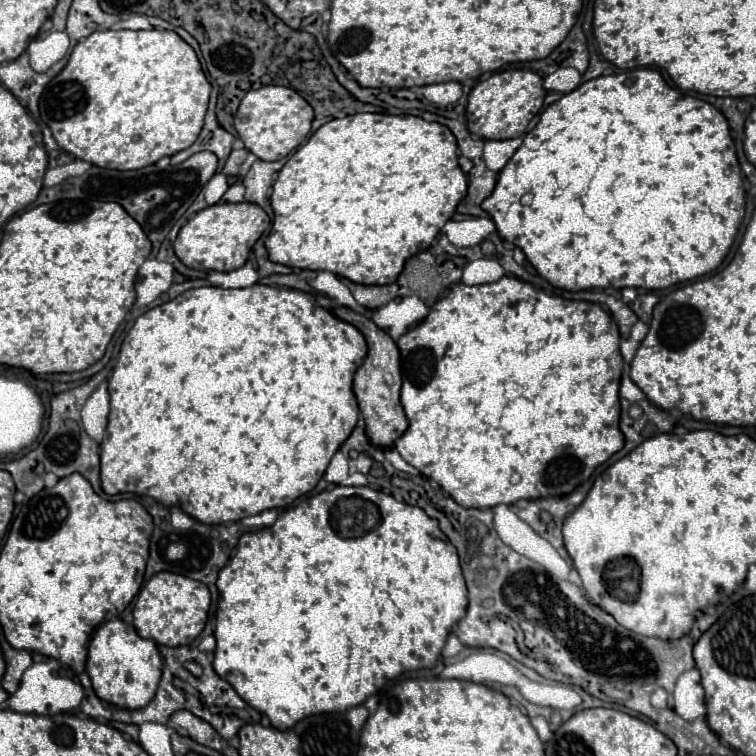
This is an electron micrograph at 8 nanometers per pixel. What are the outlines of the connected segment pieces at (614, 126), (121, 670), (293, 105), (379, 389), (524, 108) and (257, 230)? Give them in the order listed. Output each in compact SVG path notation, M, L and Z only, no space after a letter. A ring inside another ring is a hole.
M631 69L617 75L597 77L591 81L585 81L575 91L563 95L557 103L549 105L541 117L539 123L523 137L523 145L515 151L515 155L509 159L509 163L501 169L495 191L491 197L487 197L481 205L491 219L497 225L497 231L501 239L513 243L519 247L529 263L543 275L551 285L567 291L581 291L591 287L645 287L645 289L665 289L675 283L691 281L697 277L703 277L711 271L715 271L725 255L729 253L729 247L733 245L737 227L745 215L745 199L741 189L741 169L737 163L735 145L729 135L727 119L721 111L717 111L713 105L697 99L697 97L679 97L675 89L671 89L659 71L655 69ZM531 195L531 203L523 205L523 197Z
M121 619L103 623L89 643L87 673L91 677L93 691L101 701L107 701L119 709L145 707L155 697L157 685L161 681L161 669L163 659L159 655L157 643L153 639L139 637L135 627Z
M267 85L247 91L239 111L235 115L235 129L245 149L257 155L261 161L279 161L293 153L307 137L313 121L311 105L289 87Z
M331 307L331 313L335 317L339 317L341 321L351 323L353 327L357 327L365 335L365 341L369 345L369 353L367 353L363 365L355 373L353 391L355 391L361 415L367 423L367 435L369 435L371 443L381 449L391 447L395 443L395 439L399 435L403 435L403 431L407 429L407 417L405 417L405 411L403 411L401 399L399 399L399 395L401 395L401 365L399 365L397 343L389 337L389 333L379 329L363 313L357 313L347 307Z
M499 71L477 83L469 95L467 127L481 139L515 139L521 137L529 123L541 113L547 91L543 79L533 71Z
M253 203L211 205L187 221L187 225L177 235L173 249L179 261L191 269L233 271L245 265L255 241L263 235L269 223L271 221L267 213L259 205L253 205Z

